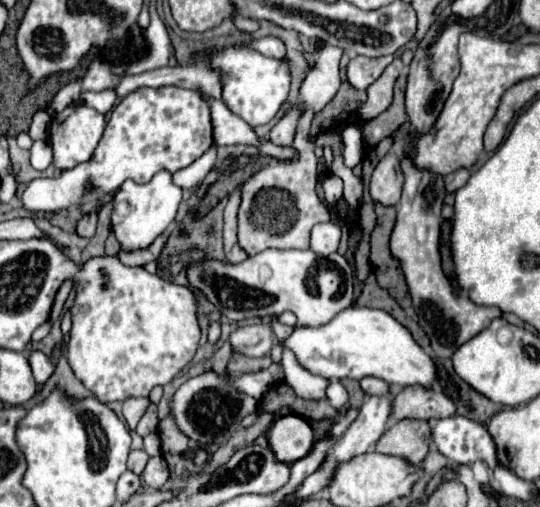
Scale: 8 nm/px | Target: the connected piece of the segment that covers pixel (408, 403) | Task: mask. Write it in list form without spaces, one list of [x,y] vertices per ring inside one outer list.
[[[422,386],[402,388],[392,398],[392,418],[394,420],[448,418],[454,412],[456,412],[456,406],[448,396],[436,390],[426,390]]]

